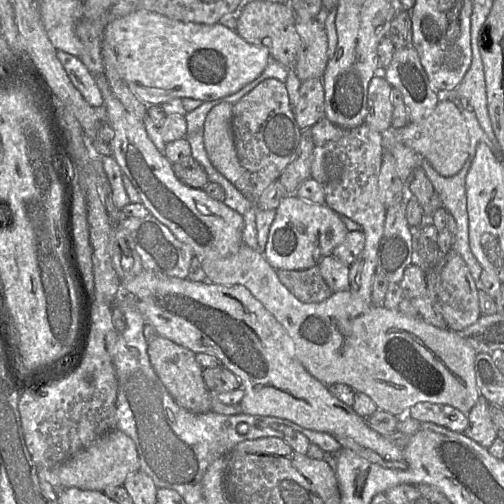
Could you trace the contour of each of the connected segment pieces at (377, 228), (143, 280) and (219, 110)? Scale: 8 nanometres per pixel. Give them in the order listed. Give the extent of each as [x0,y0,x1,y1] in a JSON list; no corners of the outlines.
[[311,118,387,302],[113,270,404,460],[204,102,250,199]]

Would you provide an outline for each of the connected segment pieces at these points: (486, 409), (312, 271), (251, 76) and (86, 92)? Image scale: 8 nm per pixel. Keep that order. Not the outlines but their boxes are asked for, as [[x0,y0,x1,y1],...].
[[463,398,498,449],[277,266,334,303],[103,10,269,106],[56,50,103,108]]

